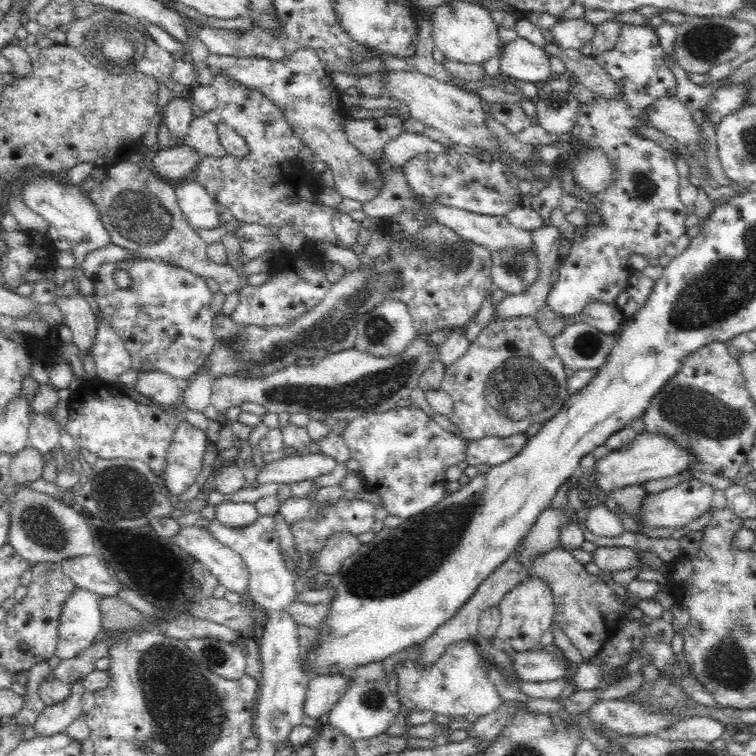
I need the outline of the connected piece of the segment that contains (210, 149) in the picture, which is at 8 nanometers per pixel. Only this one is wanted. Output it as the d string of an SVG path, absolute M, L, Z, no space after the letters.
M194 112L187 134L182 144L193 148L196 152L204 155L222 156L225 152L224 147L217 139L215 124L212 123L204 114Z

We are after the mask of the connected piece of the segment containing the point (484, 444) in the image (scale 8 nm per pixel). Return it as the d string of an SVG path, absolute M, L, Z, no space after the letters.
M518 433L508 437L486 436L481 440L472 440L468 444L465 460L472 466L504 464L524 449L529 438L526 433Z

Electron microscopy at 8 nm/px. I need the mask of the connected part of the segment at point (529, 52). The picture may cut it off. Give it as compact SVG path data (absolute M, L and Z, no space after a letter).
M520 35L503 44L499 58L501 75L516 80L545 82L553 73L545 49Z

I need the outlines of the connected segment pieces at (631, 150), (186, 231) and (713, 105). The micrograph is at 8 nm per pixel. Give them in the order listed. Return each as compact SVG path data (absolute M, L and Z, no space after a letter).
M626 23L621 29L614 48L594 56L598 64L618 81L618 85L622 87L623 96L618 99L604 99L596 95L593 104L581 104L576 124L570 132L578 138L576 142L580 146L577 151L585 151L588 147L602 147L602 151L606 151L606 155L610 157L610 161L614 163L618 172L614 174L616 175L614 186L610 186L598 196L586 196L586 202L592 202L600 208L603 225L588 224L586 227L576 228L577 237L571 241L572 248L569 254L559 259L558 279L551 285L545 304L550 311L560 316L568 318L576 314L580 315L586 306L593 303L617 307L618 297L627 291L629 272L632 270L627 263L628 255L634 253L644 255L647 259L659 258L665 254L666 246L673 244L676 238L680 238L685 232L684 220L687 215L679 197L680 175L674 164L675 157L669 153L668 149L664 149L656 142L640 138L629 131L630 127L645 125L641 118L641 112L644 109L660 98L676 95L676 77L666 67L662 58L664 53L659 38L650 27Z
M142 152L142 155L141 163L134 163L129 158L124 158L123 161L106 168L106 173L99 176L95 187L87 194L99 214L103 227L108 231L109 243L130 250L135 254L136 259L160 261L185 268L203 278L213 278L224 295L243 288L246 285L246 277L240 277L237 269L232 268L228 263L218 264L208 257L207 244L198 234L199 229L193 227L182 214L175 197L174 184L160 179L151 170L153 152Z
M744 83L732 84L732 86L722 84L720 88L716 88L710 103L702 108L702 112L707 114L709 120L711 120L715 126L725 114L737 111L738 108L746 105L744 102L746 90L744 90L743 85Z

